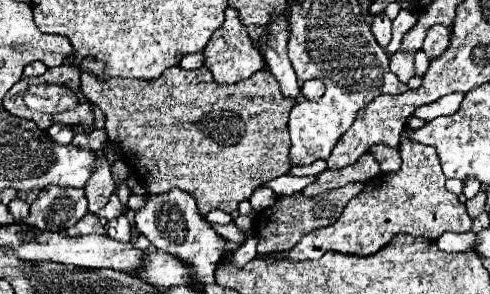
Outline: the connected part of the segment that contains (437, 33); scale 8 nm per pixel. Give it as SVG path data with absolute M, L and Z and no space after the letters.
M433 25L423 41L423 51L427 53L427 57L439 57L445 47L449 45L449 35L451 35L451 29L445 27L445 25Z

